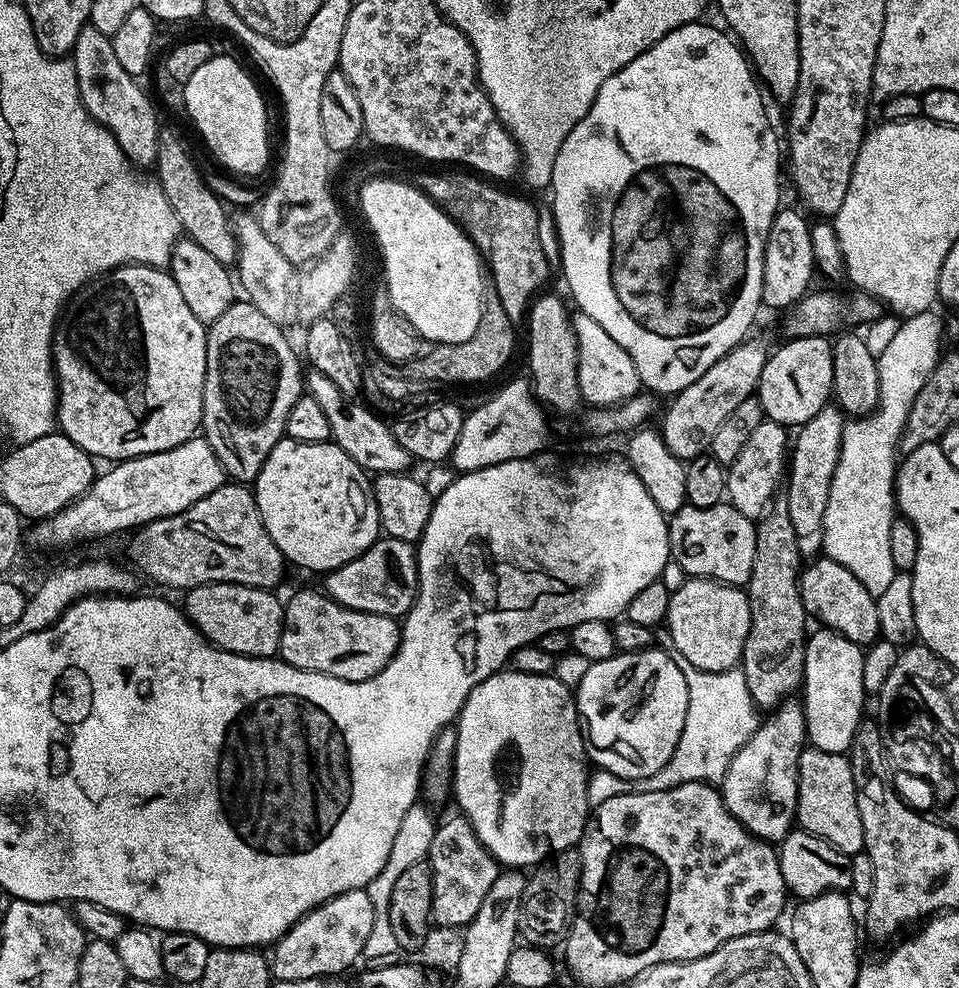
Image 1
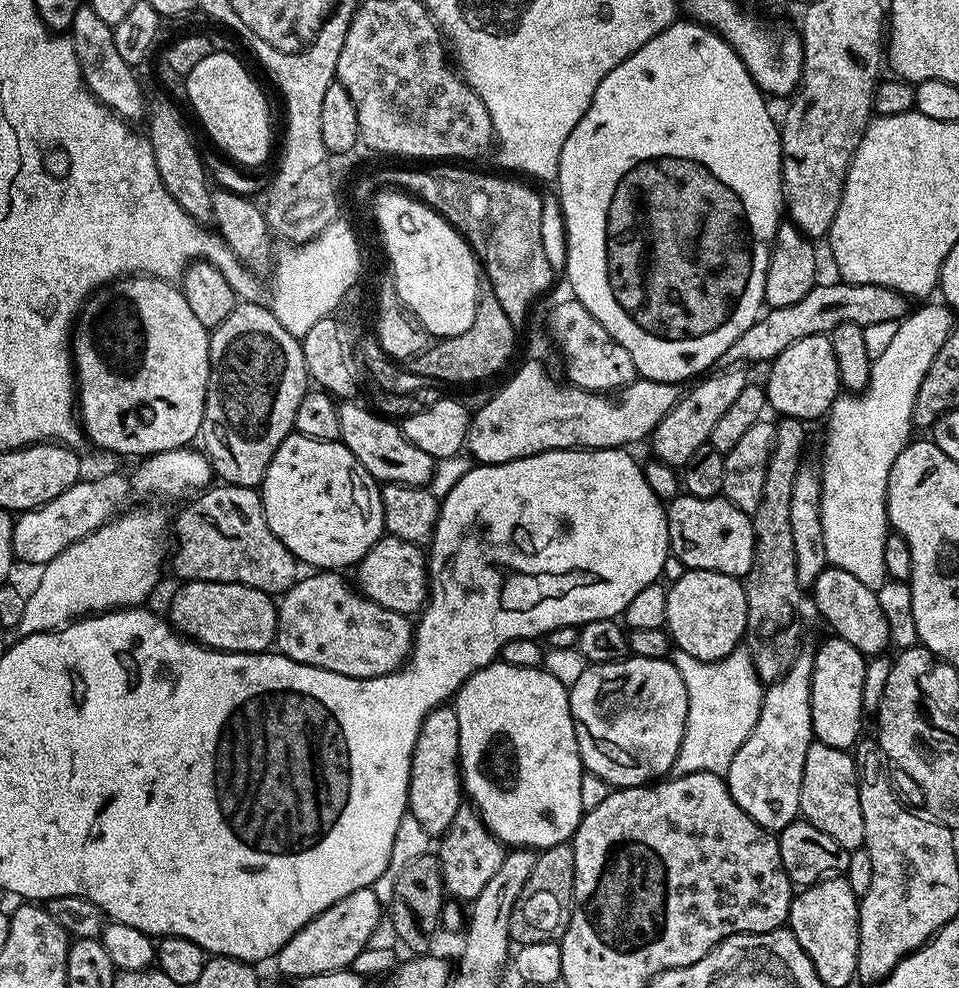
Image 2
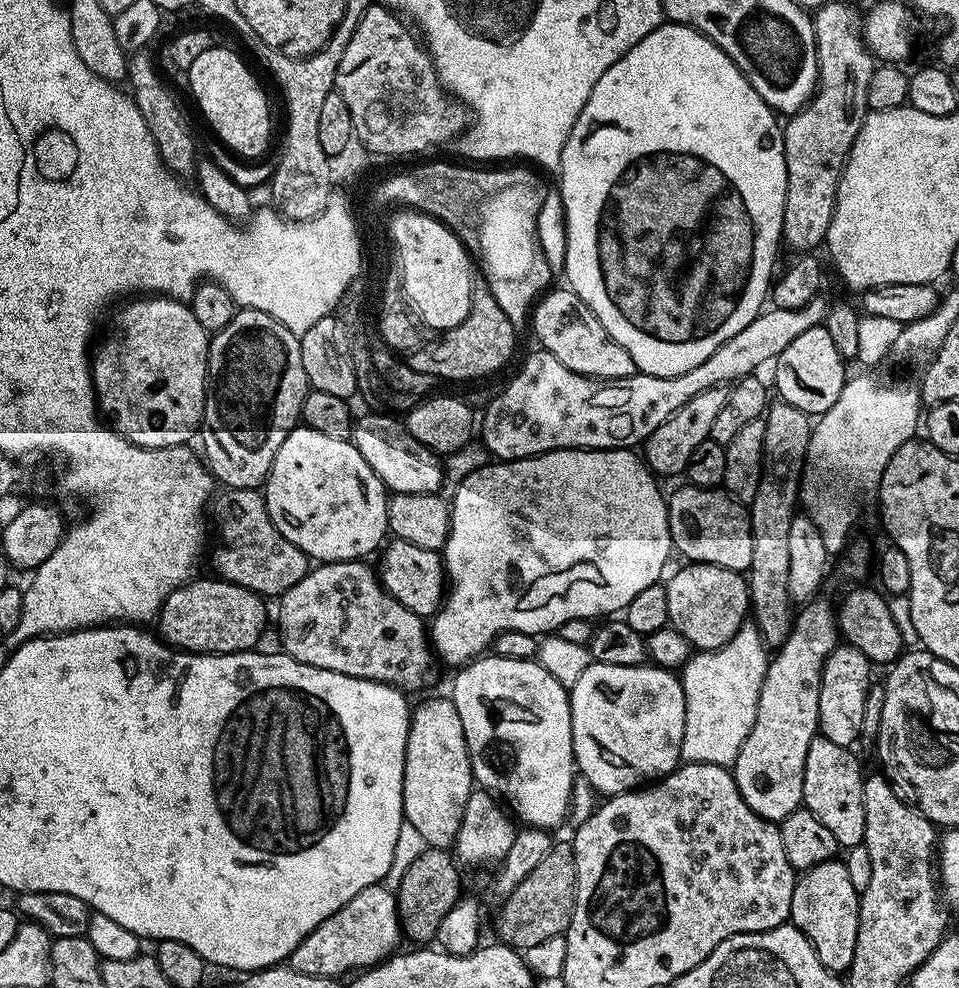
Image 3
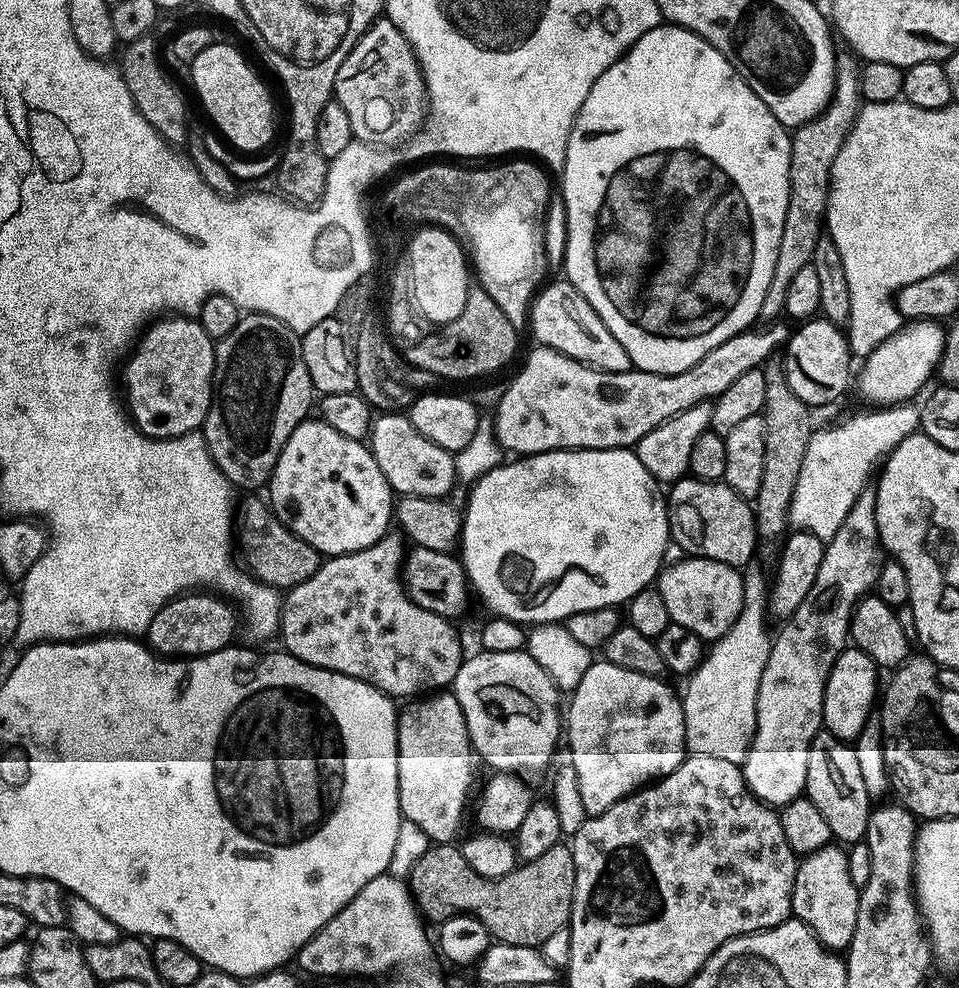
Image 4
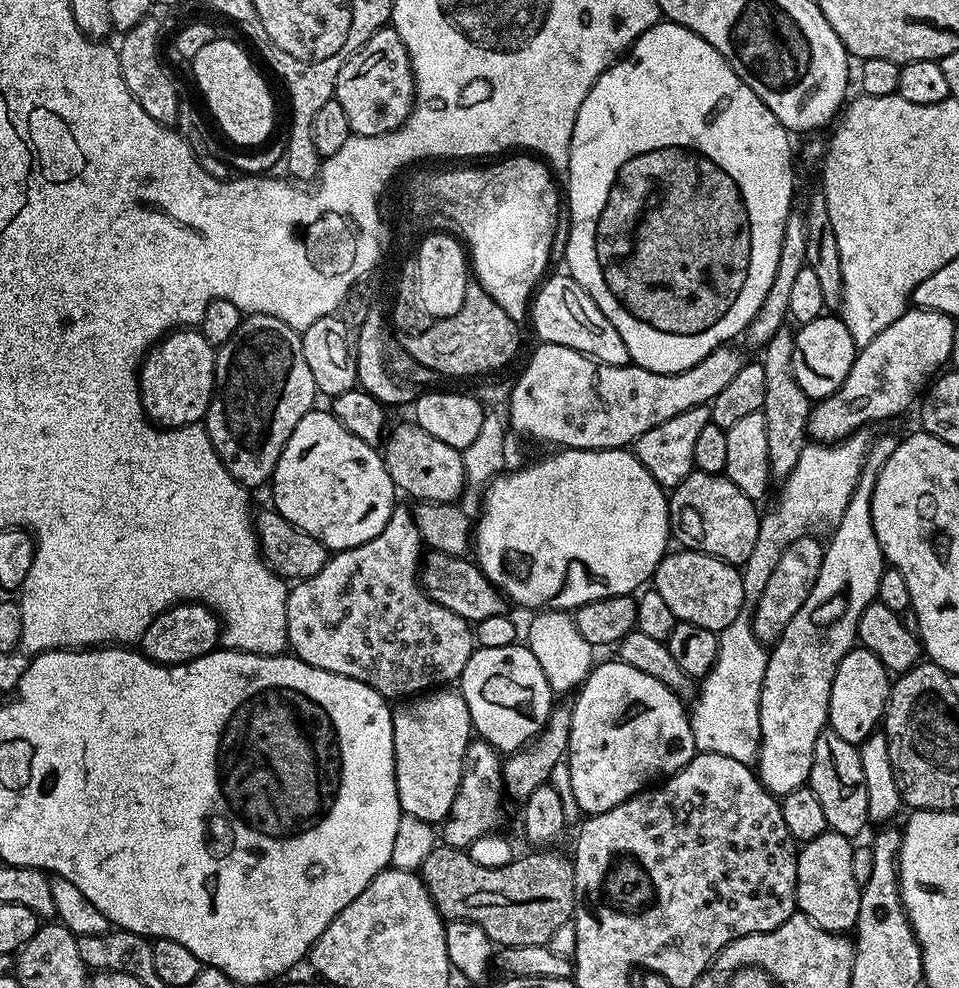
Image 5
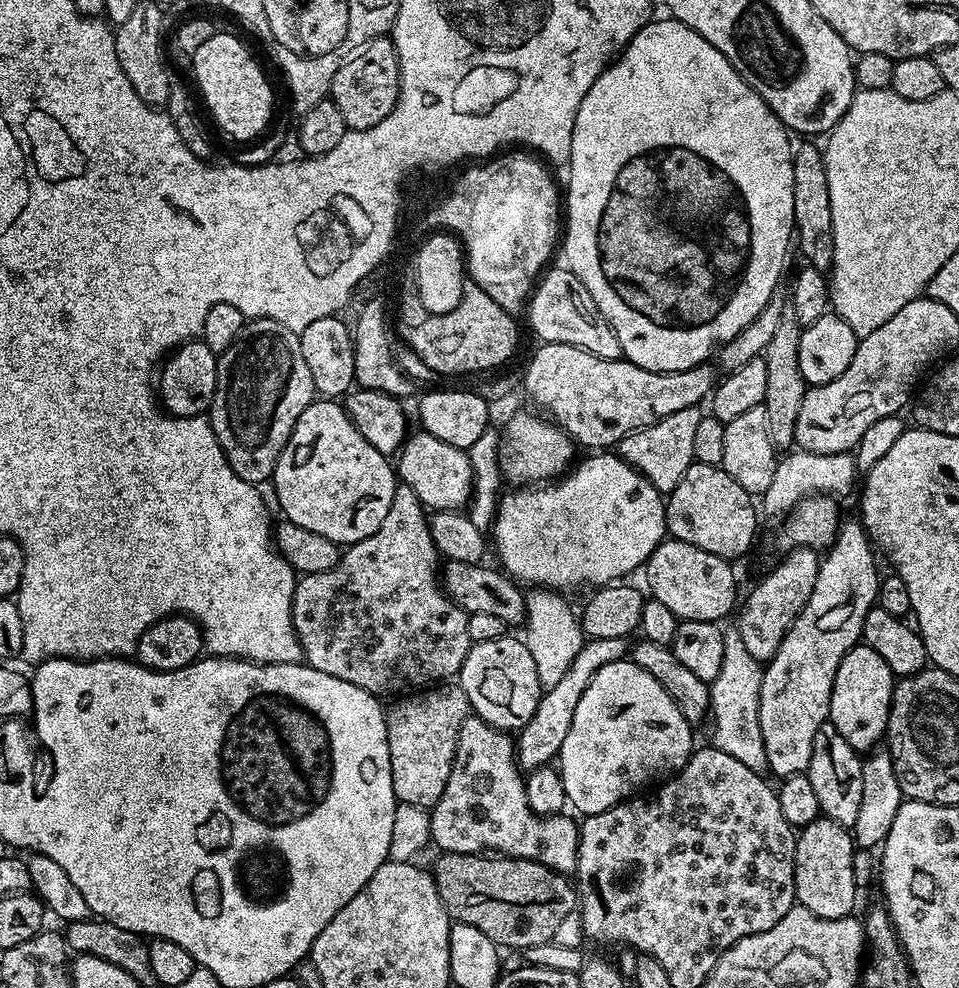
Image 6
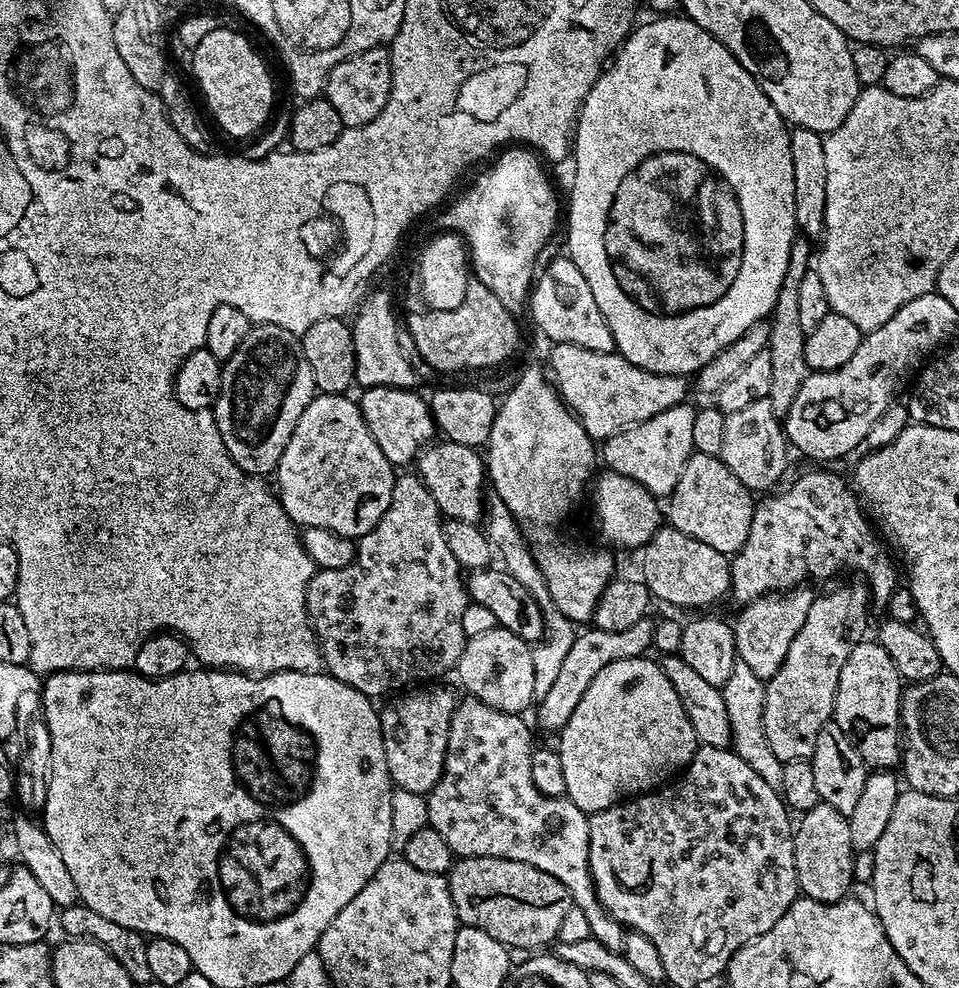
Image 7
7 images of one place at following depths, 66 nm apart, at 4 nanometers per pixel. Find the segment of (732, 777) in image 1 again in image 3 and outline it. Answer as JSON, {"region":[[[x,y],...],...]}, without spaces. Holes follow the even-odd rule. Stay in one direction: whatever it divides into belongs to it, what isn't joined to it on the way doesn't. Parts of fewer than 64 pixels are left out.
{"region":[[[813,598],[795,613],[792,629],[782,647],[775,649],[768,661],[768,669],[758,694],[758,714],[754,726],[742,742],[742,750],[734,765],[736,785],[740,797],[764,820],[779,822],[801,807],[804,799],[804,767],[806,750],[818,734],[820,715],[818,714],[818,694],[820,693],[820,675],[830,653],[838,646],[838,612],[828,600]]]}

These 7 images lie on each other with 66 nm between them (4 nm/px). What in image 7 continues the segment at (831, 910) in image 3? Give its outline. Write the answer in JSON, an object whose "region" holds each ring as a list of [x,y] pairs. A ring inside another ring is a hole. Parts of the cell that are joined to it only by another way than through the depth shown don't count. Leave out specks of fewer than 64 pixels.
{"region":[[[821,802],[815,804],[810,811],[803,813],[799,820],[795,825],[793,838],[799,891],[823,904],[833,904],[845,899],[849,895],[848,887],[853,887],[854,884],[854,849],[850,842],[848,817],[838,814],[838,810],[834,810],[834,806]]]}

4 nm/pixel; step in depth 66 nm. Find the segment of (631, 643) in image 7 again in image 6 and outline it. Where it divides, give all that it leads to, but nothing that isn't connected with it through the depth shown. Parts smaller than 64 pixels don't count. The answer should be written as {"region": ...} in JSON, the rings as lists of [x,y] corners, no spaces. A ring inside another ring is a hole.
{"region":[[[625,638],[585,639],[582,650],[578,650],[578,658],[570,662],[570,670],[562,674],[562,679],[555,686],[543,689],[538,710],[534,710],[534,718],[519,729],[516,740],[516,758],[525,773],[535,768],[551,765],[562,750],[562,742],[566,742],[566,734],[570,734],[570,722],[574,722],[574,710],[578,710],[578,702],[582,702],[582,694],[586,694],[586,686],[610,662],[618,662],[629,655],[630,644]]]}

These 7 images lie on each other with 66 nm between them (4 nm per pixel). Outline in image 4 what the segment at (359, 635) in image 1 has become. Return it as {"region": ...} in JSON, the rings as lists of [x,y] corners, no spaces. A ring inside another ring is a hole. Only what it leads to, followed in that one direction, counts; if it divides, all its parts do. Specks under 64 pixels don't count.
{"region":[[[392,530],[385,534],[378,543],[366,550],[358,550],[345,556],[333,556],[325,559],[313,576],[306,578],[306,582],[287,589],[286,595],[283,597],[280,609],[280,630],[278,633],[279,639],[284,639],[284,644],[282,644],[283,651],[289,652],[294,658],[298,658],[315,668],[325,668],[331,672],[337,672],[343,676],[349,676],[355,680],[372,684],[379,692],[384,692],[387,696],[393,698],[401,698],[400,696],[420,698],[425,694],[432,694],[437,690],[447,689],[452,681],[455,680],[460,665],[464,663],[466,652],[460,649],[460,636],[456,633],[456,628],[452,625],[455,623],[451,619],[439,616],[437,612],[422,610],[422,606],[418,606],[408,597],[408,591],[404,589],[404,581],[402,579],[402,565],[405,555],[405,537],[399,531]]]}

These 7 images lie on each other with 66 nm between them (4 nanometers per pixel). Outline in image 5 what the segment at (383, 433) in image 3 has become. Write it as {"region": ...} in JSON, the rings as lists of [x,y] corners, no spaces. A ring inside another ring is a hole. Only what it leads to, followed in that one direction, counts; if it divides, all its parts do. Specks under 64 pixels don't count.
{"region":[[[408,422],[387,433],[382,455],[386,470],[397,489],[401,493],[409,492],[413,501],[429,500],[447,504],[459,501],[464,491],[464,458],[461,449],[446,446],[446,442],[438,442],[434,434],[426,434],[426,430],[419,428],[415,422]]]}

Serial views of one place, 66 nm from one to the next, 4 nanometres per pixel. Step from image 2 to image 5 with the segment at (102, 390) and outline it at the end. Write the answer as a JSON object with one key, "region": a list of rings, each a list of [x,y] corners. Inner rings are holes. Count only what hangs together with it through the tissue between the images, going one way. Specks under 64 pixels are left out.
{"region":[[[173,330],[159,344],[153,344],[148,355],[144,357],[143,364],[140,365],[140,401],[144,407],[144,415],[151,423],[161,428],[181,428],[187,424],[199,424],[207,417],[212,394],[216,390],[216,354],[217,349],[210,342],[206,342],[206,338],[198,330]]]}

